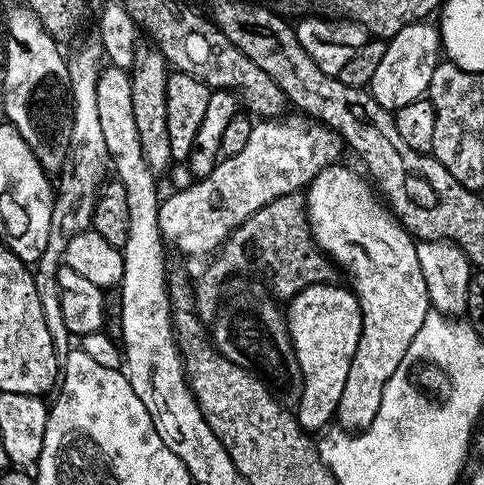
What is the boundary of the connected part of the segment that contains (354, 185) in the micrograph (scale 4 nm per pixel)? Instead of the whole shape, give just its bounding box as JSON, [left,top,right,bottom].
[305,165,432,433]

